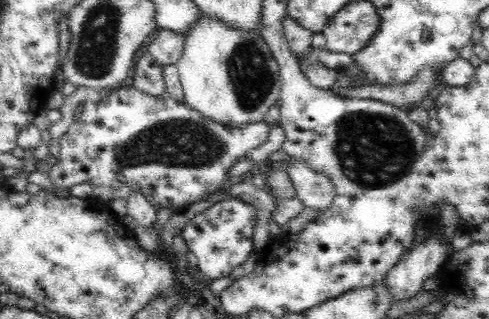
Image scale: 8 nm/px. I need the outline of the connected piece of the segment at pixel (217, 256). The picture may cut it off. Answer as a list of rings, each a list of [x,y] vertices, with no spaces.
[[[231,196],[213,203],[204,212],[195,215],[176,235],[181,236],[188,251],[197,258],[200,274],[213,281],[216,278],[230,276],[235,268],[248,260],[249,256],[256,255],[252,237],[257,219],[254,205]]]

